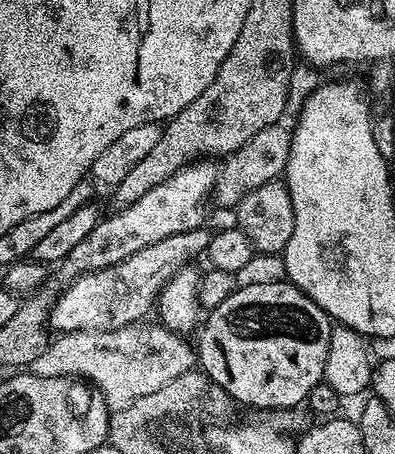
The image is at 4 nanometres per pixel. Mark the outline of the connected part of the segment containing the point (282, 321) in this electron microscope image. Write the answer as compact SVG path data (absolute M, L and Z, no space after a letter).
M285 279L276 283L256 283L256 287L235 288L234 293L228 295L228 299L224 299L224 303L220 303L220 307L211 309L205 314L204 324L197 334L199 337L198 341L196 340L196 361L201 372L205 373L214 384L219 385L231 402L239 401L242 405L251 405L252 408L258 409L254 411L294 409L305 402L308 391L312 391L312 387L316 387L316 383L323 381L331 328L332 322L327 313L315 301L308 299L308 295L301 293L296 285L290 284Z

